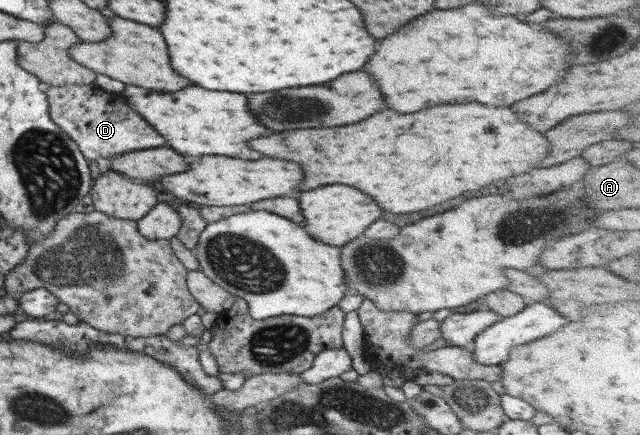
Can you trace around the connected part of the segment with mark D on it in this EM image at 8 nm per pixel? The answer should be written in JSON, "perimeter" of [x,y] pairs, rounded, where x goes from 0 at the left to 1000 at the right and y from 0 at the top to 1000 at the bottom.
{"perimeter":[[[144,191],[69,198],[67,207],[81,283],[113,320],[136,370],[152,361],[172,368],[194,349],[256,333],[247,301],[241,301],[213,255],[203,255],[203,246],[197,246],[191,228],[181,228],[175,211],[158,207]]]}

